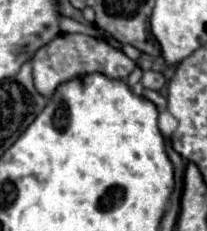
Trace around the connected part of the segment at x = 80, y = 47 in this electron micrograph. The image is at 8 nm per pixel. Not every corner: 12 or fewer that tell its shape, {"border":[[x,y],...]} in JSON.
{"border":[[60,34],[32,60],[50,98],[76,76],[126,80],[136,62],[102,38]]}

